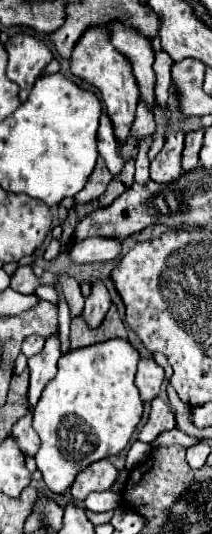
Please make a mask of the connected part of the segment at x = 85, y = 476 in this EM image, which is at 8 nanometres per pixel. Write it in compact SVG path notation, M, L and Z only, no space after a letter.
M100 460L88 466L88 470L82 470L76 476L76 482L70 488L70 494L76 502L84 502L90 492L102 492L108 490L118 478L118 470L108 462Z

